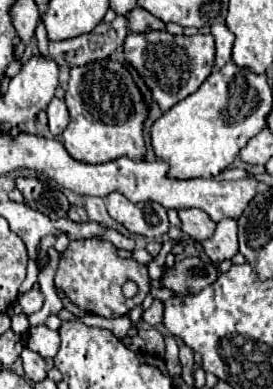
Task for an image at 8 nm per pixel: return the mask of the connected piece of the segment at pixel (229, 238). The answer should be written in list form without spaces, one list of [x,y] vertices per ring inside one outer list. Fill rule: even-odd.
[[[235,219],[219,221],[217,229],[215,229],[215,235],[211,239],[207,239],[207,241],[196,241],[188,235],[183,235],[181,241],[191,245],[195,243],[203,245],[205,255],[213,263],[221,263],[225,259],[231,259],[239,251],[239,245],[237,245],[237,221]]]

